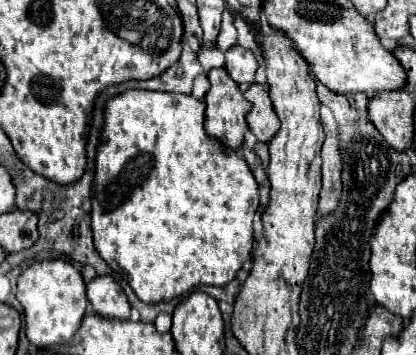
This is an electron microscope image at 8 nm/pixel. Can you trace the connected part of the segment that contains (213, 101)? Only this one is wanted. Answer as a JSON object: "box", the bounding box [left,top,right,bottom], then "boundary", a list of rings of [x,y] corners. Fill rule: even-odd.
{"box":[205,67,251,149],"boundary":[[[225,67],[211,69],[209,83],[211,89],[205,95],[205,131],[211,137],[217,137],[225,147],[237,149],[247,131],[245,115],[251,109],[251,103],[247,103],[239,85],[225,73]]]}

